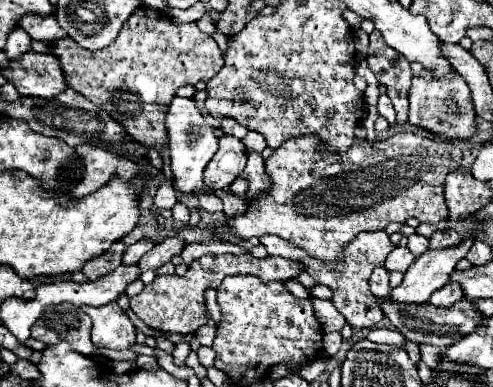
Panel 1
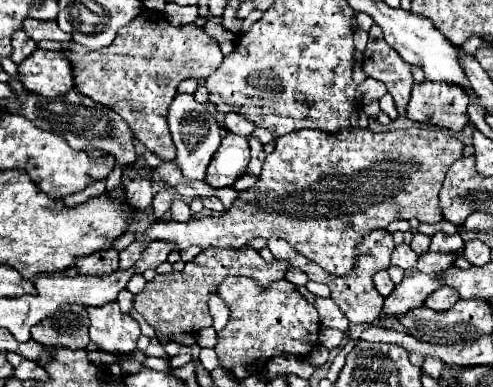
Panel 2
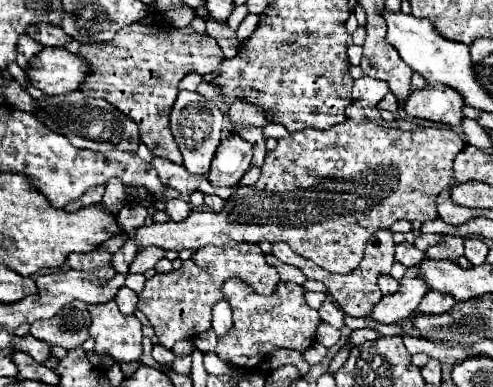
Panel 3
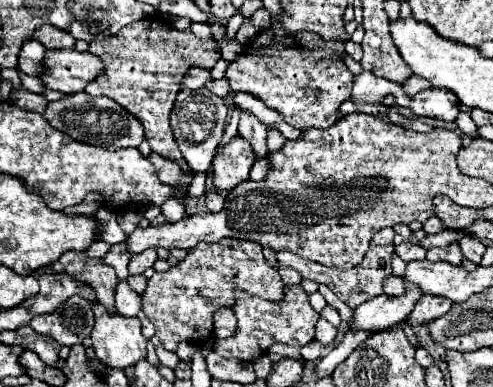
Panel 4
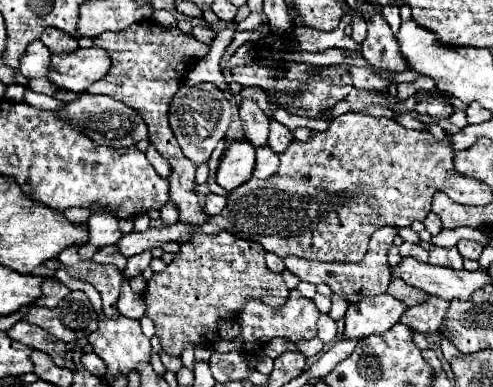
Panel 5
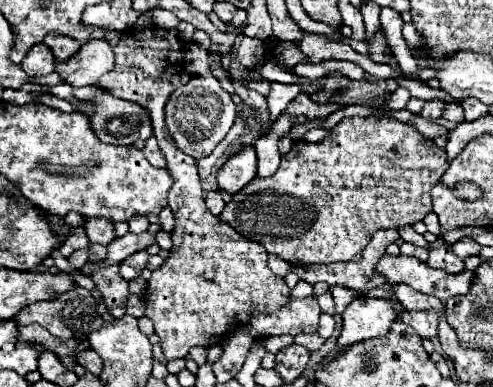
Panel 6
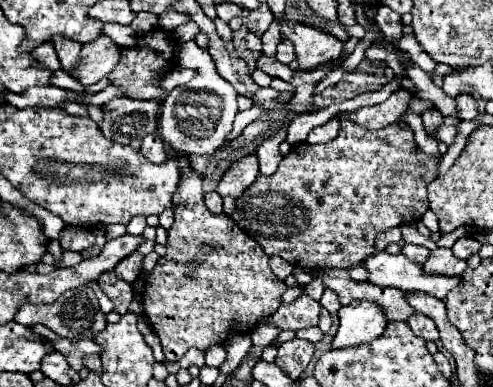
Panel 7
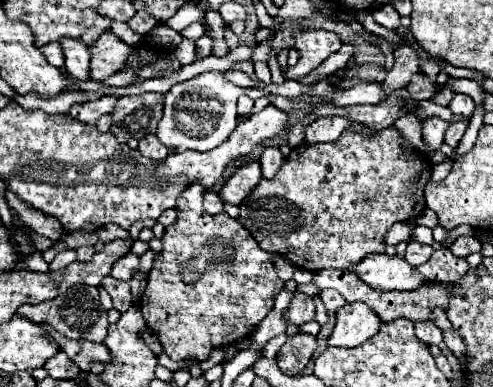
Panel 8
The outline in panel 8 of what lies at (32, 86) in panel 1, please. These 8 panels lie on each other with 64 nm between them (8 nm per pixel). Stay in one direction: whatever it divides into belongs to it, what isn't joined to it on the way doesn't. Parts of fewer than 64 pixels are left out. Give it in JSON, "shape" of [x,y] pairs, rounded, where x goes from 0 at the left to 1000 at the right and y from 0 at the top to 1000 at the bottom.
{"shape":[[[211,83],[199,109],[183,119],[183,196],[191,207],[231,196],[252,171],[252,155],[260,155],[260,134],[268,134],[268,119],[239,103],[231,83]]]}

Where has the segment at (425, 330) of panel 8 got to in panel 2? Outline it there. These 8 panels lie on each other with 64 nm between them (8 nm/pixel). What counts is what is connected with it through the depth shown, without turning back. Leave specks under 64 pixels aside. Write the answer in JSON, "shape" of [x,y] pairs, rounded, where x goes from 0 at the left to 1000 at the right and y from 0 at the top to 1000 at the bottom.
{"shape":[[[888,744],[884,755],[876,755],[876,765],[868,765],[868,775],[860,780],[860,791],[884,801],[884,806],[901,806],[909,796],[917,796],[929,780],[929,760],[925,749],[917,755],[917,744]]]}

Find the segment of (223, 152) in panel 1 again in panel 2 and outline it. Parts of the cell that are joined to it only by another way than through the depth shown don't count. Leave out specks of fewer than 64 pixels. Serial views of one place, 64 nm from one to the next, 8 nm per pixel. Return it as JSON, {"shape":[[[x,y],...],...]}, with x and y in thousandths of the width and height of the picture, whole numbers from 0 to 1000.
{"shape":[[[462,341],[450,357],[446,382],[438,388],[438,398],[422,429],[418,470],[430,486],[458,486],[458,481],[471,481],[479,470],[475,491],[503,491],[523,465],[519,455],[495,450],[503,419],[507,419],[503,362],[495,351],[479,351],[479,346]]]}

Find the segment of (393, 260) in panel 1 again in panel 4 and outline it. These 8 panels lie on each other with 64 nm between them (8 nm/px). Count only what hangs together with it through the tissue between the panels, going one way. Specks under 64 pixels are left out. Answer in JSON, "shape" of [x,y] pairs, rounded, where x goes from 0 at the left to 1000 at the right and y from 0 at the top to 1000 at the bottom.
{"shape":[[[819,625],[819,630],[803,636],[803,656],[807,656],[819,677],[860,672],[860,667],[864,667],[864,646],[852,641],[852,630],[836,630],[836,625]]]}

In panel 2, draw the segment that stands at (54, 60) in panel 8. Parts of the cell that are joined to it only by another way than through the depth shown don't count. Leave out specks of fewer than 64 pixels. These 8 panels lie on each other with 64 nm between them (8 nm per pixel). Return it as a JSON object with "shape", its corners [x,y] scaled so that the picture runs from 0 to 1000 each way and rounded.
{"shape":[[[37,78],[37,83],[24,93],[24,145],[20,145],[20,150],[24,150],[32,165],[41,165],[41,160],[49,160],[73,124],[77,124],[73,109],[69,109],[65,98],[57,98],[53,83]]]}

